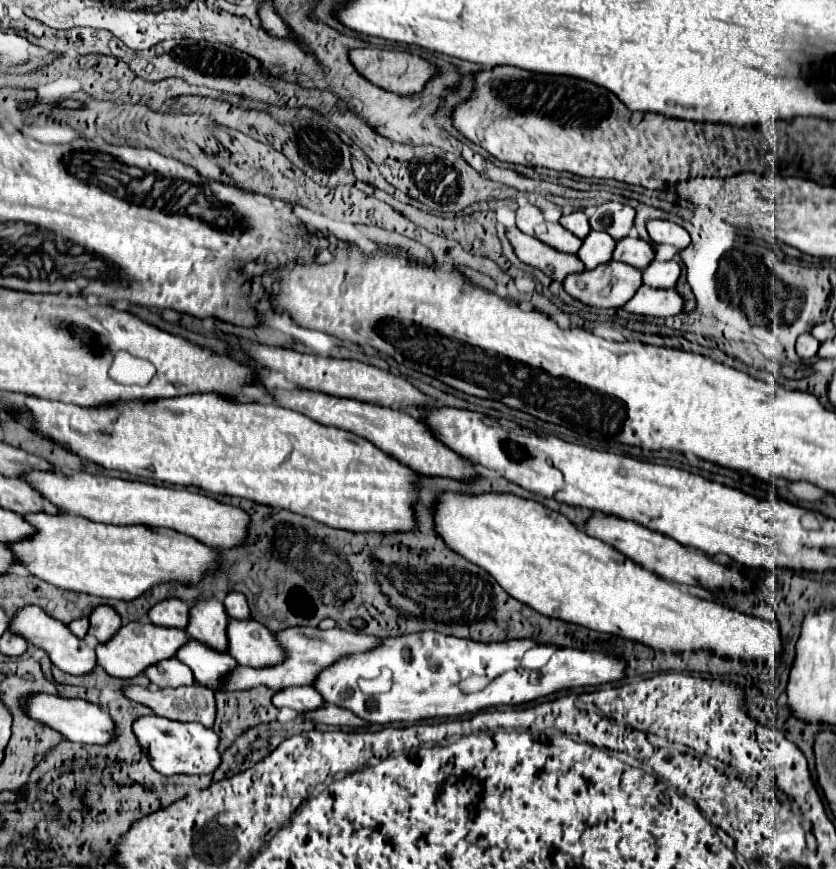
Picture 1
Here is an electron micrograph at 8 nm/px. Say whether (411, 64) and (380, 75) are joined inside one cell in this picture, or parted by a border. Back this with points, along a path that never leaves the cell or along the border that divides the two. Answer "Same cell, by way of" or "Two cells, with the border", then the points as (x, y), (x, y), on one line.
Same cell, by way of (407, 57)

